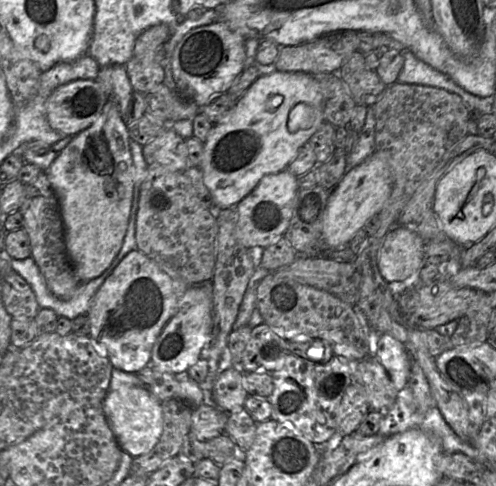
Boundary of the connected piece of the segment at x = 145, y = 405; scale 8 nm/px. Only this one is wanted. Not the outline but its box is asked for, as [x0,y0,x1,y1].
[103,385,163,458]

